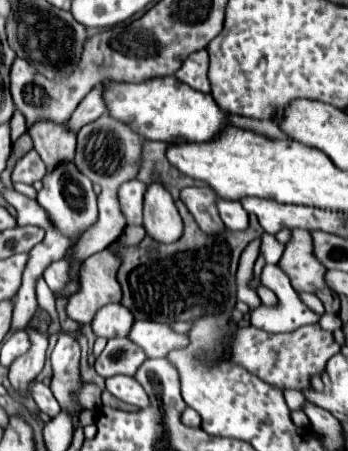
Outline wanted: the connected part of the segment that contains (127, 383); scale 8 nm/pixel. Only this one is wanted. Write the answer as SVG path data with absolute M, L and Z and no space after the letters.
M111 376L105 380L105 388L119 400L133 404L137 408L147 408L147 394L143 390L143 386L139 386L139 382L135 378L127 378L127 376Z

